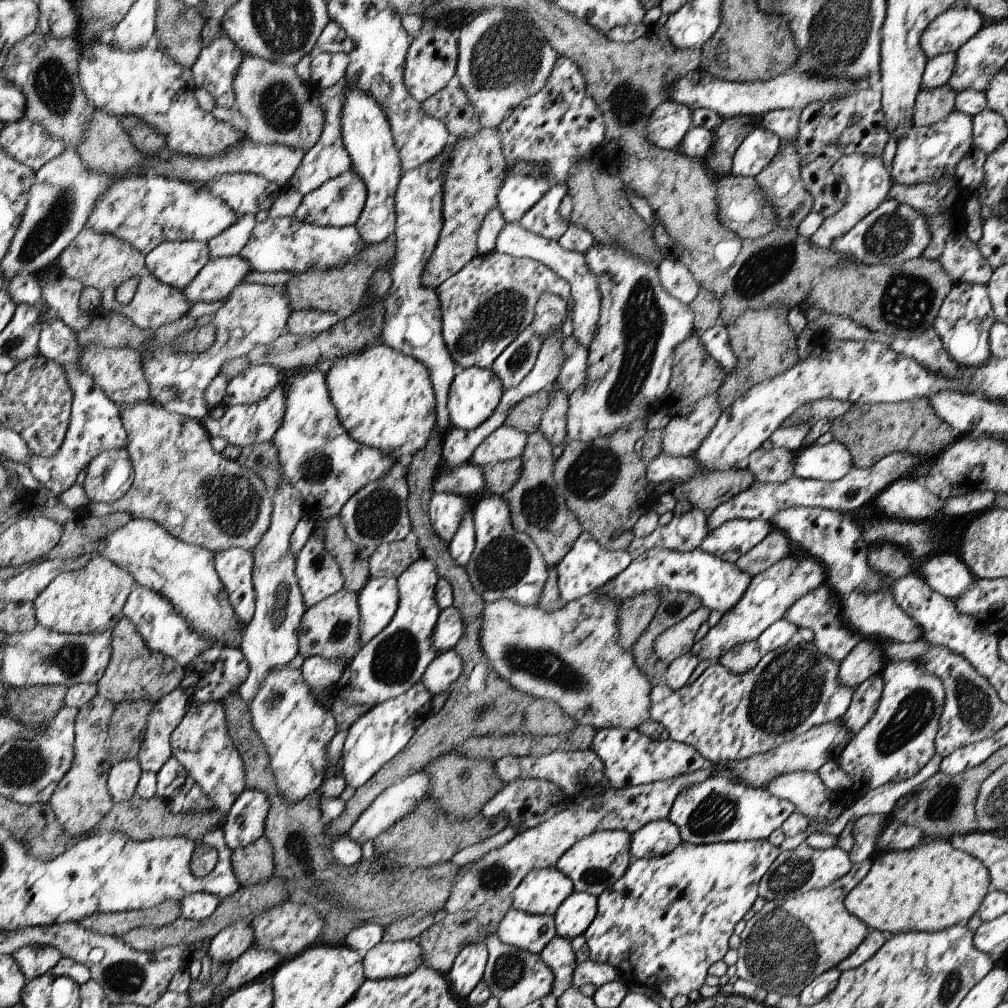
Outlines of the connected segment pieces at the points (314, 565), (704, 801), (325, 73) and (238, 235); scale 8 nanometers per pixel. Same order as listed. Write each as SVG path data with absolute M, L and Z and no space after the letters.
M334 516L324 522L326 524L324 542L316 540L316 536L310 535L308 542L296 558L296 578L306 609L320 603L328 596L336 594L343 588L359 593L369 579L368 558L370 558L371 550L358 547L346 536L339 516Z
M710 775L676 796L667 819L678 826L683 842L703 845L767 839L794 811L790 800L771 795L767 789L750 787L726 776Z
M315 52L310 84L323 90L340 83L345 79L348 64L349 55L346 53Z
M254 214L238 215L236 223L209 240L207 244L211 250L211 258L239 255L252 236L252 230L257 223L255 217Z

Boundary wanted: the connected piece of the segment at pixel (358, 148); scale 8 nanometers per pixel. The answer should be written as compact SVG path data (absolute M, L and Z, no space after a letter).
M345 84L345 86L346 104L342 115L342 136L345 148L353 159L354 172L364 180L368 191L364 210L355 227L366 245L380 244L395 234L395 194L404 171L392 132L390 132L390 124L377 99L370 96L370 93L362 92L356 86L350 86L350 84Z

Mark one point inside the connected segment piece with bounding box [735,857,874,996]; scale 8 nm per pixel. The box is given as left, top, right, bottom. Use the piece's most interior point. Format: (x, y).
(790, 942)

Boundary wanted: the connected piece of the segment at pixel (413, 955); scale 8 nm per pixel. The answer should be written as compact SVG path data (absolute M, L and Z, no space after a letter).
M416 939L380 942L364 955L365 978L402 978L424 965L424 952Z

